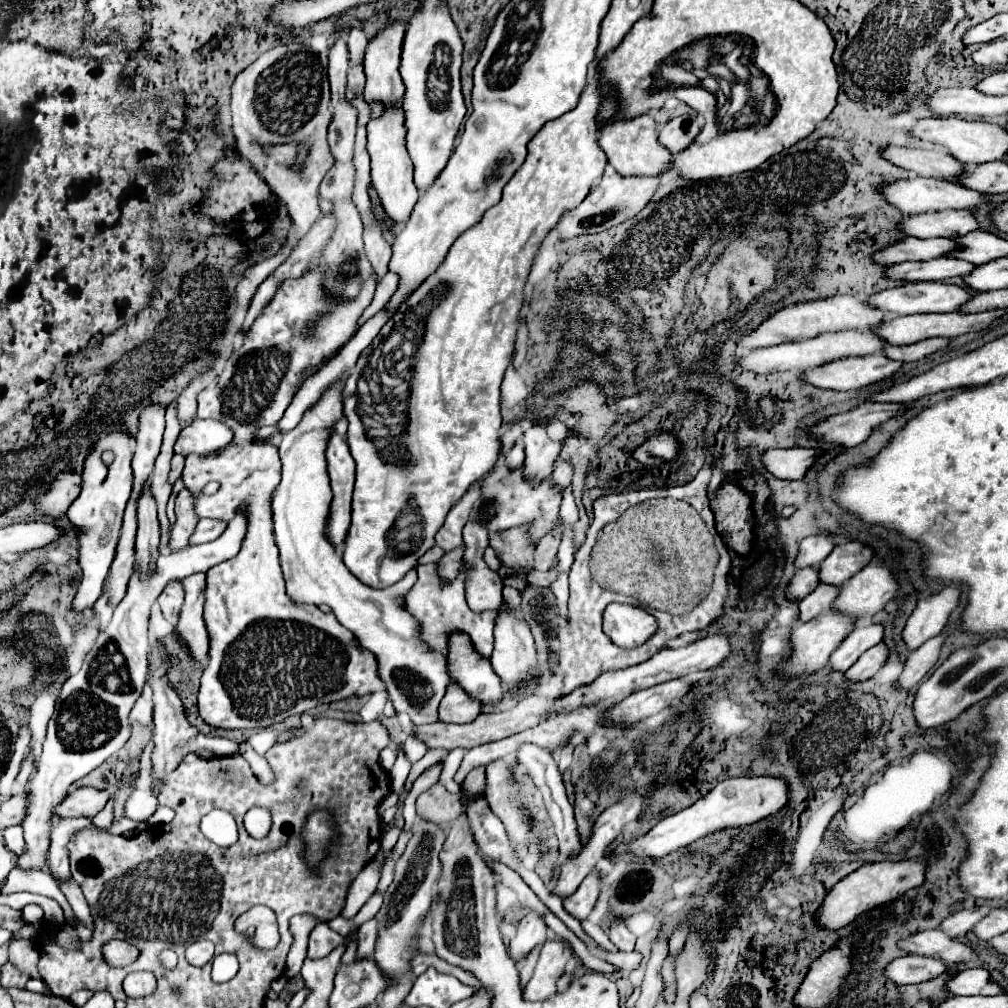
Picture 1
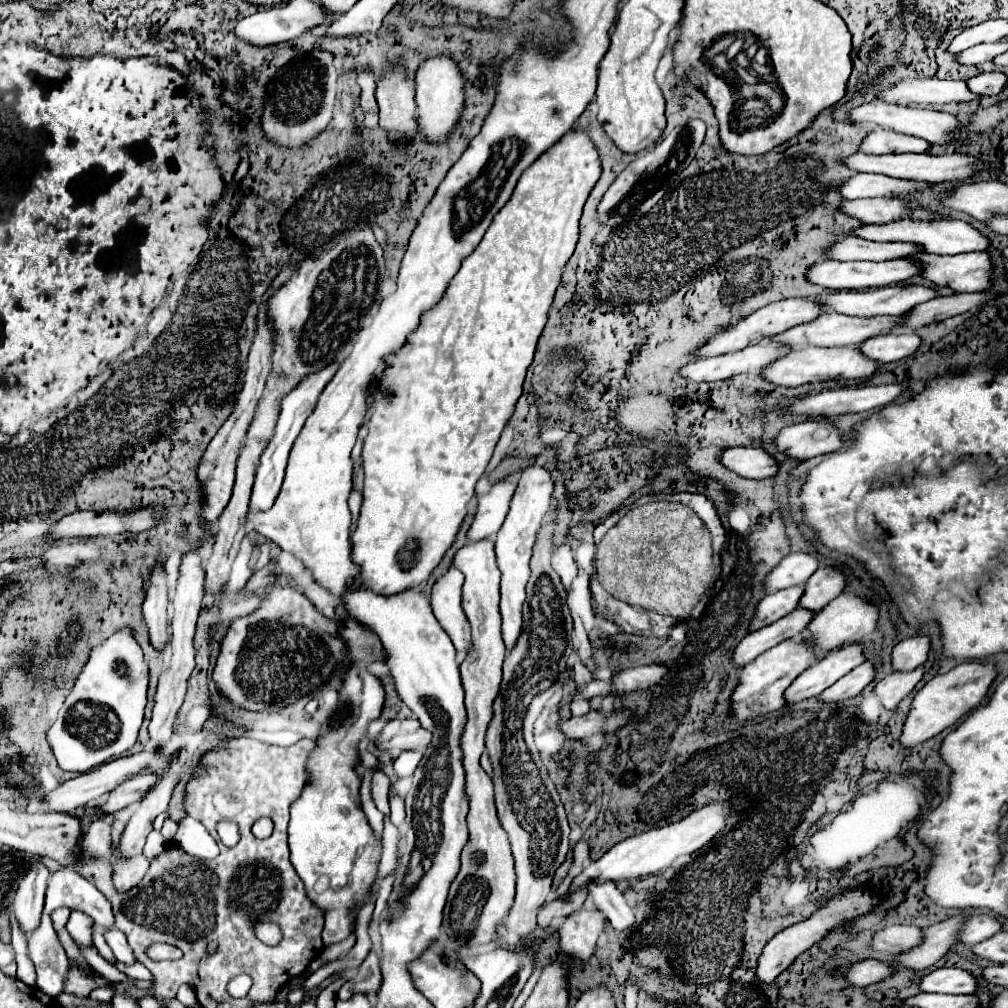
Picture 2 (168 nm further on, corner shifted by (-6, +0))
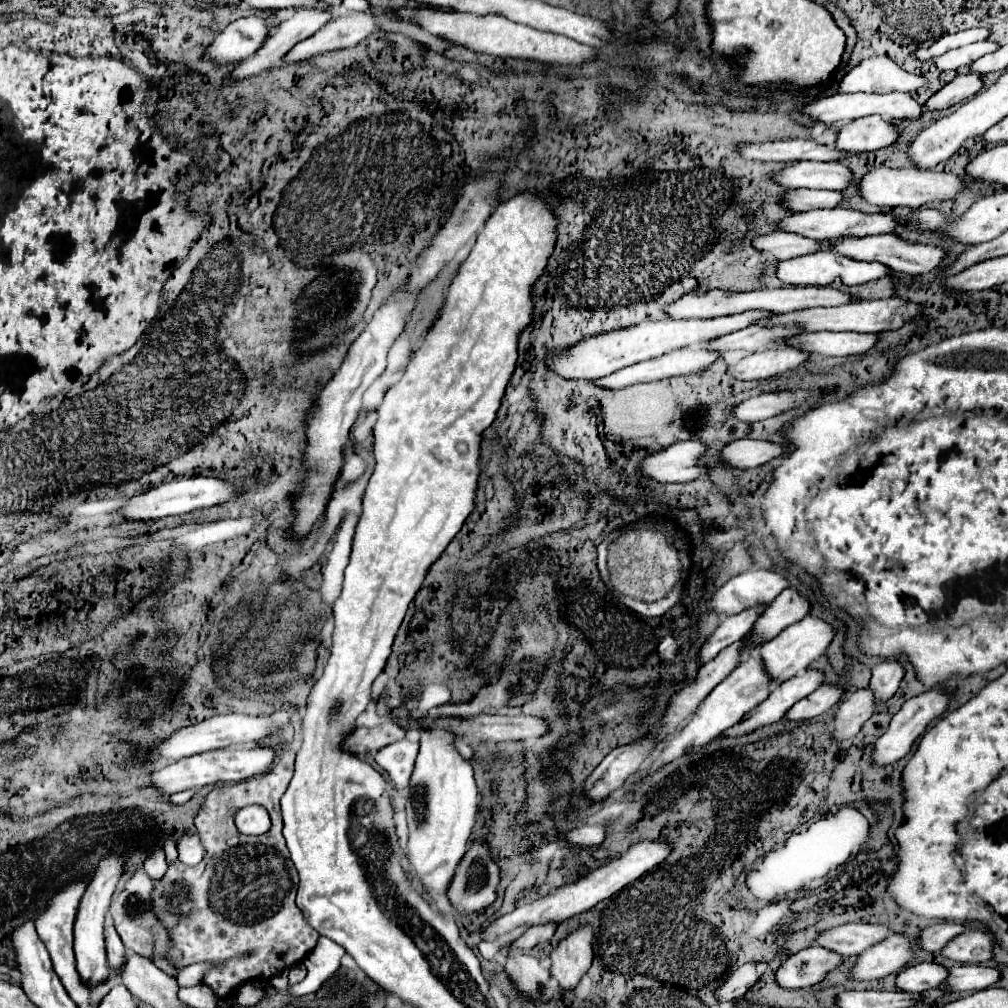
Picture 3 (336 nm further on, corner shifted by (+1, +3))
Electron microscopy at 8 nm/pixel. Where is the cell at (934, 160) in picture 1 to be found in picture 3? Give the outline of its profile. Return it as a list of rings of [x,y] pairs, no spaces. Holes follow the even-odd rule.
[[[881,116],[857,118],[837,132],[837,150],[843,152],[869,152],[879,150],[897,140],[897,128],[889,126]]]

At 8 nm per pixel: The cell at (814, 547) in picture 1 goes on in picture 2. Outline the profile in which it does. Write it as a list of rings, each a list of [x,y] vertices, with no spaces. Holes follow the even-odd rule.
[[[792,551],[788,557],[780,561],[780,565],[764,579],[768,591],[786,589],[792,585],[804,585],[808,577],[818,569],[818,553]]]

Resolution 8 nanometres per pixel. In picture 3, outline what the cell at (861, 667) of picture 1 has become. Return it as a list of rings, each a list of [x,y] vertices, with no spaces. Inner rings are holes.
[[[819,686],[815,692],[811,692],[809,696],[801,698],[797,704],[793,704],[785,718],[791,720],[791,722],[797,722],[797,720],[809,720],[809,718],[815,718],[823,712],[827,712],[833,704],[839,702],[841,698],[841,690],[835,688],[835,686]]]

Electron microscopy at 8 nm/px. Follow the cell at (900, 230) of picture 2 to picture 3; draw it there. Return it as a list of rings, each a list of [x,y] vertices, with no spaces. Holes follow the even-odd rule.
[[[825,208],[825,210],[809,210],[809,212],[795,212],[787,218],[781,218],[777,222],[777,228],[783,232],[801,234],[805,238],[813,240],[829,240],[837,238],[841,234],[893,234],[895,230],[895,216],[891,214],[863,214],[857,210],[845,210],[845,208]]]

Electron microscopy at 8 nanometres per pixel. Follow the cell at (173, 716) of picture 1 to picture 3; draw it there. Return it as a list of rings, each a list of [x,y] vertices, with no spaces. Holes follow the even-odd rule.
[[[119,856],[105,858],[99,864],[93,880],[89,882],[89,886],[81,898],[81,906],[79,906],[79,914],[77,914],[77,922],[75,922],[75,962],[77,962],[75,968],[79,972],[81,982],[85,982],[85,986],[97,986],[97,984],[109,980],[109,966],[107,966],[105,940],[103,940],[103,920],[105,920],[105,914],[111,904],[111,894],[119,882],[121,874],[123,874],[121,858]]]

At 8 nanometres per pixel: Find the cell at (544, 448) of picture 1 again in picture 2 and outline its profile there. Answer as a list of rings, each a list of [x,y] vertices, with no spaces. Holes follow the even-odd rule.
[[[532,463],[524,469],[522,479],[518,483],[518,489],[512,497],[510,511],[506,515],[504,525],[500,527],[496,535],[496,561],[498,569],[502,573],[500,581],[500,613],[502,613],[502,639],[506,643],[506,649],[512,651],[516,647],[516,641],[522,631],[522,605],[524,605],[524,587],[530,577],[530,551],[536,539],[536,533],[540,529],[540,521],[544,519],[544,513],[550,509],[550,499],[554,491],[554,477],[542,463]]]

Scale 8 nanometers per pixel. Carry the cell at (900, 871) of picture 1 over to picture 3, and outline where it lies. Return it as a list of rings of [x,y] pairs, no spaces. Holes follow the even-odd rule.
[[[749,962],[749,964],[743,964],[739,966],[717,990],[715,990],[715,998],[717,1002],[729,1002],[733,998],[739,998],[743,996],[749,986],[753,986],[753,982],[757,982],[759,974],[755,970],[755,962]]]

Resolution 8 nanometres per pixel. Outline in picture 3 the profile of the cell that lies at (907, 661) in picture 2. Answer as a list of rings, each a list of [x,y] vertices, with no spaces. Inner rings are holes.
[[[897,660],[879,662],[873,668],[873,676],[869,680],[869,690],[875,696],[875,702],[887,702],[899,688],[903,678],[903,666]]]

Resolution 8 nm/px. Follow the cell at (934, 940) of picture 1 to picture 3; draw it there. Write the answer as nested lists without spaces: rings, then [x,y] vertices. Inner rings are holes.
[[[843,924],[819,932],[815,942],[841,956],[857,956],[869,946],[889,936],[889,928],[883,924]]]

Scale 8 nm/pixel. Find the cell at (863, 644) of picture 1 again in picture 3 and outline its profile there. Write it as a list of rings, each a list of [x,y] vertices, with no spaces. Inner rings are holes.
[[[805,670],[805,674],[799,674],[797,678],[783,682],[767,696],[767,700],[763,700],[757,708],[753,708],[749,714],[745,714],[741,718],[741,722],[737,722],[729,730],[725,730],[721,736],[717,736],[717,740],[731,738],[731,736],[745,736],[745,734],[755,732],[757,728],[763,728],[763,726],[769,726],[769,724],[781,720],[795,702],[799,702],[801,698],[805,698],[807,694],[817,690],[821,680],[823,680],[821,672]]]

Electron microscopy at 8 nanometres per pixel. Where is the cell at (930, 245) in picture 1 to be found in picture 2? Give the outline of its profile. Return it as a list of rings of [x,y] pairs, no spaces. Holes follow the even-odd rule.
[[[848,237],[828,249],[828,255],[836,261],[890,261],[916,253],[924,253],[924,247],[904,241],[866,241],[860,237]]]

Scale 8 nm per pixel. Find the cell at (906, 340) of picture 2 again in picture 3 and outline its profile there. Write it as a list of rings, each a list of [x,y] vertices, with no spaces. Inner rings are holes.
[[[801,332],[783,344],[819,356],[857,356],[871,350],[877,338],[877,334],[859,332]]]

